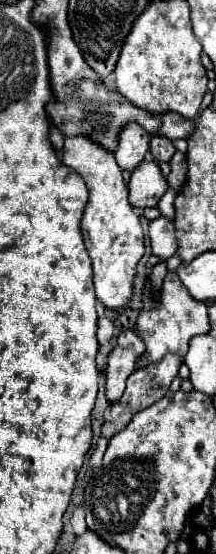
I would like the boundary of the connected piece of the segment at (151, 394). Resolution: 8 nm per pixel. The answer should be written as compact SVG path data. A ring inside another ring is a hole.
M167 354L161 362L135 370L129 376L123 398L111 406L111 422L103 424L103 436L111 438L113 434L121 432L135 412L141 412L161 400L161 396L169 392L169 384L177 376L181 364L181 356Z

